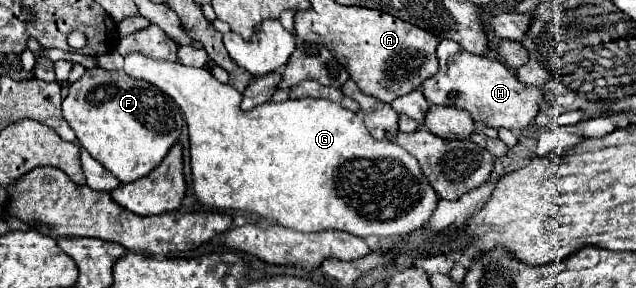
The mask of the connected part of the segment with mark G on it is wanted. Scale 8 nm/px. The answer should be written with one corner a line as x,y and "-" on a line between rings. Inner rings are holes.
129,54
125,56
125,66
123,70
133,76
133,78
143,78
151,84
155,84
159,90
163,90
165,94
169,94
175,104
181,108
181,112
185,114
187,126
189,126
189,142
191,142
191,172
193,172
193,190
195,196
199,198
199,202
203,202
209,208
215,210
245,210
245,212
253,212
265,218
275,220
281,226
293,228
293,230
301,230
301,232
319,232
319,230
343,230
349,232
353,236
359,238
367,238
367,236
405,236
417,228
421,228
429,216
433,216
435,208
437,208
437,192
433,190
433,186
429,186
429,180
425,178
425,174
421,174
421,166
419,162
401,146
397,146
395,142
391,142
389,138
385,140
375,140
365,124
361,114
355,114
351,110
345,110
343,106
337,106
335,102
329,100
313,100
313,98
305,98
305,100
285,100
285,102
267,102
261,106
255,106
249,112
241,112
239,104
241,104
241,96
239,92
229,86
229,84
221,84
217,78
213,78
213,74
207,68
193,68
193,66
183,66
179,62
165,62
165,60
153,60
147,58
143,54

